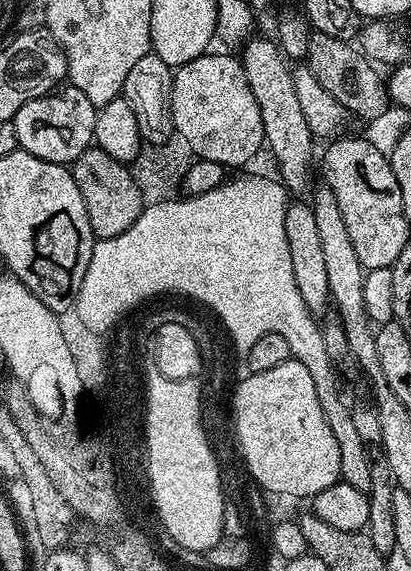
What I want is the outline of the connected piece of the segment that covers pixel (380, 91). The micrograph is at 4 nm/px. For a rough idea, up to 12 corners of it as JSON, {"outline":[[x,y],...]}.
{"outline":[[310,32],[305,67],[351,117],[378,120],[390,89],[351,41]]}

